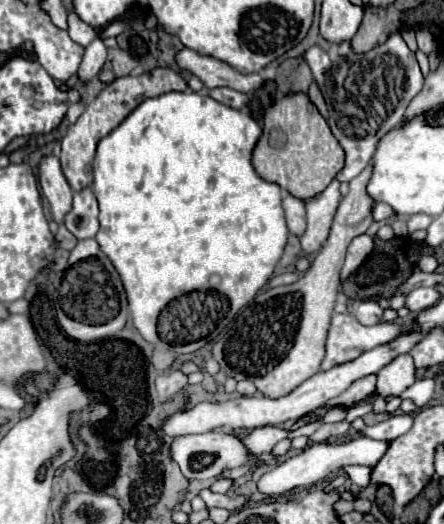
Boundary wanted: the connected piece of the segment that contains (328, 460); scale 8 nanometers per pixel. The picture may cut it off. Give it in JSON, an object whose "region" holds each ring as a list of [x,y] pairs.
{"region":[[[368,436],[350,440],[348,444],[312,444],[308,448],[304,448],[302,452],[290,456],[286,462],[282,462],[280,466],[276,466],[274,470],[266,472],[258,482],[256,488],[258,492],[262,492],[264,496],[282,496],[294,488],[310,488],[316,482],[326,480],[332,472],[336,472],[338,468],[350,466],[350,464],[364,464],[364,466],[376,466],[376,462],[384,456],[384,452],[388,450],[388,442],[380,442],[380,440],[372,440]]]}

